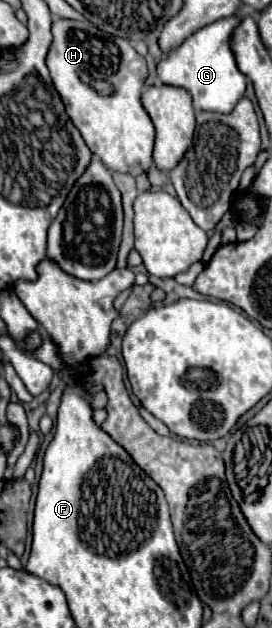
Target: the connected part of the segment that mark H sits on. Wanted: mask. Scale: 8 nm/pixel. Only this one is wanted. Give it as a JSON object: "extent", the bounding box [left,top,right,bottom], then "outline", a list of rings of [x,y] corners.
{"extent":[46,19,154,177],"outline":[[[58,19],[52,25],[54,41],[48,51],[46,65],[52,83],[66,105],[66,113],[82,133],[90,151],[116,173],[138,177],[154,165],[154,125],[140,101],[144,81],[148,77],[146,59],[122,37],[100,31],[82,21]]]}

